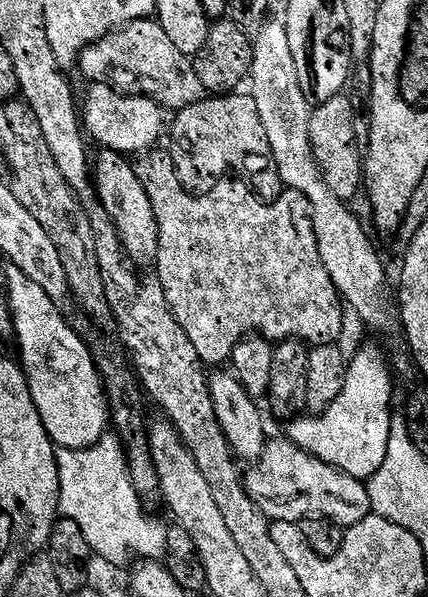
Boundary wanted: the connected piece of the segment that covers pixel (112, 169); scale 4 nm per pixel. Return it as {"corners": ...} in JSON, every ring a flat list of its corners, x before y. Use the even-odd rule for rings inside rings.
{"corners":[[101,149,100,156,94,160,92,166,92,179,95,195,99,205,102,204,105,217,115,227,122,245,125,257,132,263,149,268,152,259,156,258,156,250,159,246,159,234,155,222,150,200,145,190,128,177,127,159,117,152]]}

